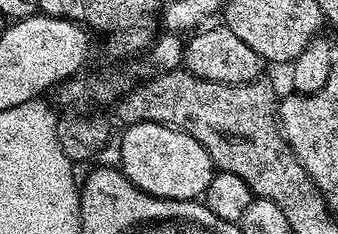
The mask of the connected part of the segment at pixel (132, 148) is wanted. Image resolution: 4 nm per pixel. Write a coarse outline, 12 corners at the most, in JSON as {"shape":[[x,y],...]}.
{"shape":[[155,122],[120,133],[142,192],[202,197],[215,173],[189,134]]}

